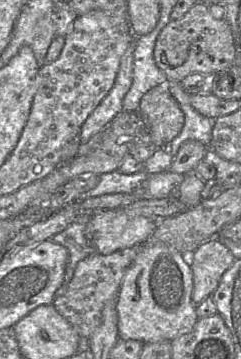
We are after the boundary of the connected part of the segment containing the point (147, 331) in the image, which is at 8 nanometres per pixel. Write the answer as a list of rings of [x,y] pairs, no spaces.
[[[165,243],[144,248],[126,270],[117,294],[118,337],[142,342],[173,341],[189,332],[198,320],[192,301],[190,260]]]

